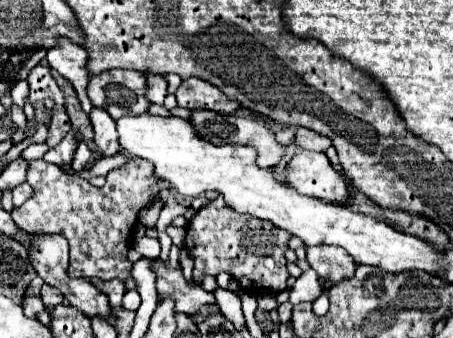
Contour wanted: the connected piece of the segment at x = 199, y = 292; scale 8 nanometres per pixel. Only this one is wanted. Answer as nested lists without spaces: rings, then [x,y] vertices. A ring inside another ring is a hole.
[[[172,245],[168,265],[162,265],[160,261],[154,263],[156,287],[160,293],[160,301],[166,297],[172,297],[176,301],[176,309],[192,317],[200,307],[212,307],[216,299],[212,293],[204,291],[202,287],[194,287],[194,285],[190,287],[186,283],[178,265],[178,257],[180,257],[180,247]]]

